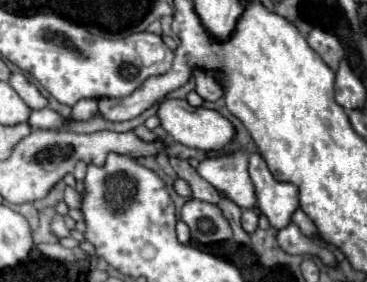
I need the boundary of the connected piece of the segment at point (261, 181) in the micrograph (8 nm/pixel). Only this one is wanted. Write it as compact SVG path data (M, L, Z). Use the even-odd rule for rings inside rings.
M250 155L250 179L256 189L256 207L266 215L270 225L282 229L288 225L294 209L298 207L298 189L292 183L280 183L272 177L262 155Z

